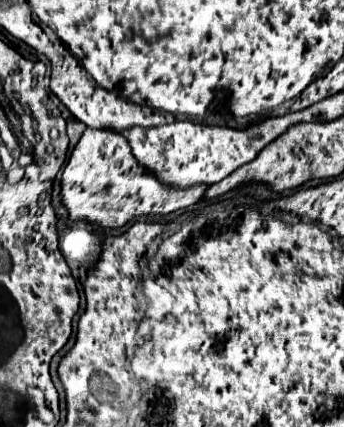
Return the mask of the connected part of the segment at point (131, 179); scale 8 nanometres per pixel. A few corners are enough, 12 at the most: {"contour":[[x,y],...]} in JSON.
{"contour":[[86,129],[60,177],[68,219],[108,229],[198,203]]}

